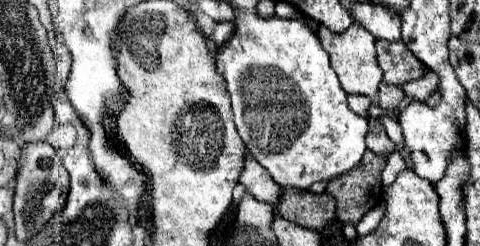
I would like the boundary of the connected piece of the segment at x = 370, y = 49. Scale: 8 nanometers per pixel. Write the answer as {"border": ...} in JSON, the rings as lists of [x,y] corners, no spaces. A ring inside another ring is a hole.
{"border":[[[353,24],[343,34],[333,34],[325,26],[319,26],[317,36],[319,36],[323,48],[327,50],[327,54],[331,56],[331,68],[339,76],[341,88],[347,94],[363,94],[363,96],[369,96],[371,98],[371,104],[377,106],[377,86],[383,80],[383,72],[381,72],[381,68],[377,64],[375,38],[365,28],[361,28],[361,24]]]}

